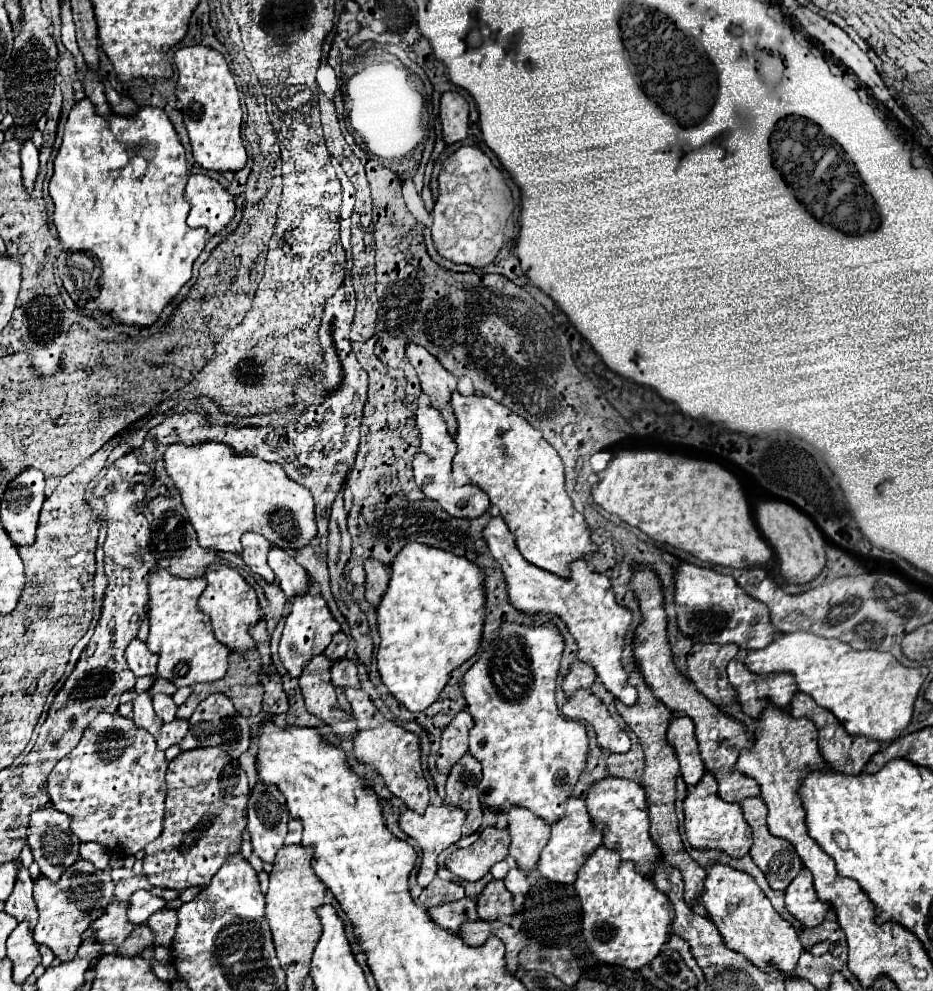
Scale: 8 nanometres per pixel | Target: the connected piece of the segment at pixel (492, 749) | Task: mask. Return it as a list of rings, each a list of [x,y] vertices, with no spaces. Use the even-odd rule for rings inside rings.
[[[504,621],[498,629],[498,637],[490,641],[490,645],[484,649],[484,653],[478,657],[478,661],[464,673],[462,681],[460,681],[460,687],[462,687],[462,693],[464,693],[464,699],[468,703],[468,711],[470,715],[474,717],[474,727],[470,731],[470,753],[480,761],[482,765],[482,781],[478,785],[480,789],[480,801],[486,803],[488,807],[496,807],[498,811],[506,811],[510,809],[512,805],[522,805],[526,809],[530,809],[534,815],[542,817],[546,823],[554,823],[558,817],[562,817],[564,813],[564,803],[566,799],[570,797],[570,791],[578,779],[578,775],[582,773],[584,765],[586,765],[586,751],[588,751],[588,737],[586,737],[586,729],[580,721],[574,721],[574,719],[566,719],[564,715],[560,715],[558,707],[556,707],[556,701],[554,701],[554,691],[556,691],[556,673],[558,673],[558,663],[560,663],[560,655],[562,655],[562,649],[564,649],[564,641],[562,641],[562,635],[558,633],[558,629],[552,625],[552,623],[544,623],[544,625],[532,625],[532,627],[526,627],[522,623],[510,623],[510,621]]]

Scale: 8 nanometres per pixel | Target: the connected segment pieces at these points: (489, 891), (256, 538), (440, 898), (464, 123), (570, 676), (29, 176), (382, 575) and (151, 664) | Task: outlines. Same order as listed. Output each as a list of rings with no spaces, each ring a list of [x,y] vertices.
[[[492,879],[484,891],[476,897],[476,909],[480,919],[484,921],[502,921],[510,923],[514,909],[512,909],[512,893],[504,887],[504,881]]]
[[[244,533],[242,535],[242,553],[240,557],[244,559],[244,563],[258,573],[260,577],[264,577],[268,583],[274,583],[276,577],[272,573],[272,569],[266,563],[266,553],[272,547],[272,543],[268,543],[268,539],[264,539],[260,533]]]
[[[434,879],[428,887],[422,889],[420,903],[426,907],[448,903],[448,901],[458,901],[464,897],[464,887],[454,883],[454,881],[444,881],[444,879]]]
[[[444,93],[440,99],[442,139],[446,145],[464,141],[468,135],[468,103],[460,93]]]
[[[576,661],[570,665],[570,669],[562,681],[562,689],[570,697],[578,689],[590,689],[590,685],[594,681],[596,681],[596,671],[588,663]]]
[[[26,139],[22,145],[22,177],[28,191],[32,191],[34,187],[36,173],[38,173],[38,149],[32,143],[32,139]]]
[[[366,559],[364,569],[366,569],[366,599],[370,601],[370,605],[376,607],[380,603],[384,589],[388,587],[390,575],[386,573],[384,563],[380,563],[378,559]]]
[[[132,639],[132,643],[126,647],[124,651],[124,657],[126,657],[126,663],[130,667],[130,671],[136,675],[136,677],[142,677],[142,675],[152,675],[156,677],[156,655],[148,649],[148,645],[140,639]]]

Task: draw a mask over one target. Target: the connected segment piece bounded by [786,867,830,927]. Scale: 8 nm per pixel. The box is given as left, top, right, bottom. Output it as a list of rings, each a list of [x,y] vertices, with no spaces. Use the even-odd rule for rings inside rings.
[[[802,867],[794,881],[786,889],[786,909],[804,925],[816,927],[824,921],[830,905],[820,901],[812,883],[812,873]]]

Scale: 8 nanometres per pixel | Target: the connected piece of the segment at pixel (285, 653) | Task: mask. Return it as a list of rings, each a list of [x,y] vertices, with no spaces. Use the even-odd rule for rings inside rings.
[[[302,593],[296,595],[292,601],[292,611],[286,617],[286,625],[282,631],[280,639],[280,661],[290,673],[290,677],[300,677],[302,669],[308,665],[308,661],[314,655],[320,655],[332,641],[332,635],[340,631],[340,623],[332,617],[326,601],[322,595],[312,595],[312,593]]]

